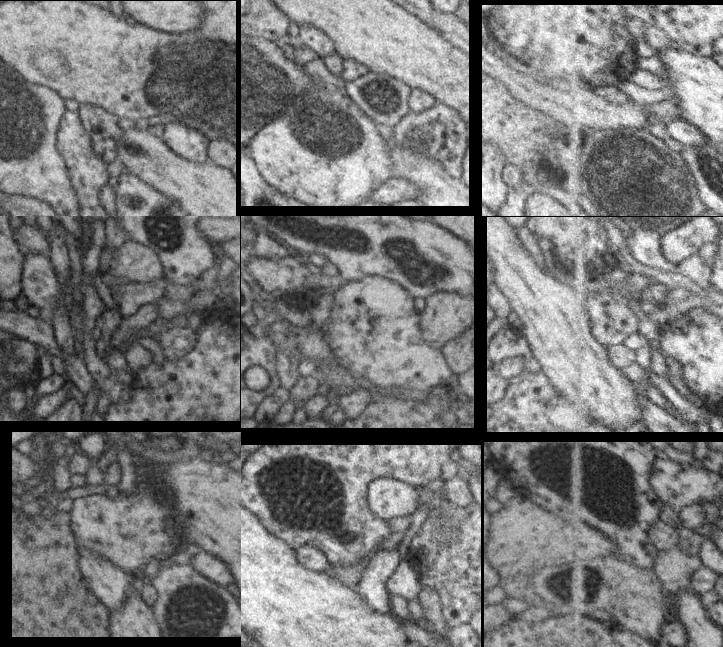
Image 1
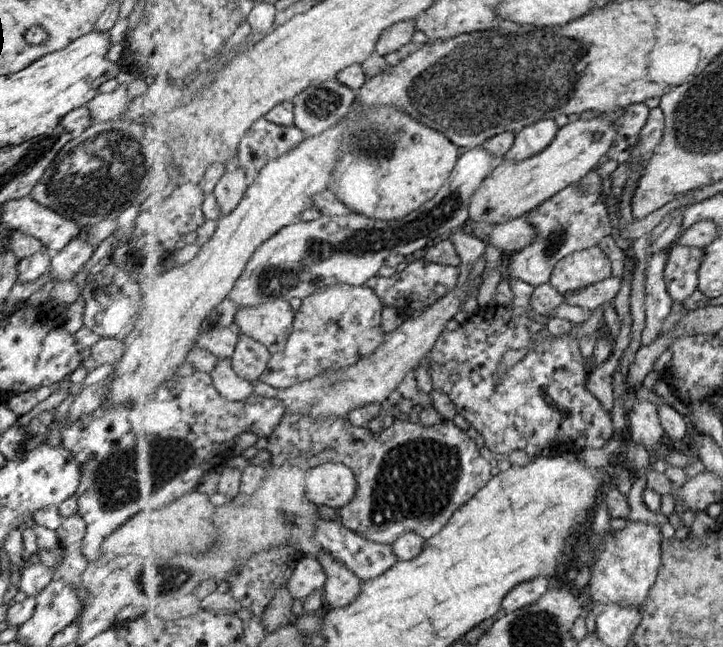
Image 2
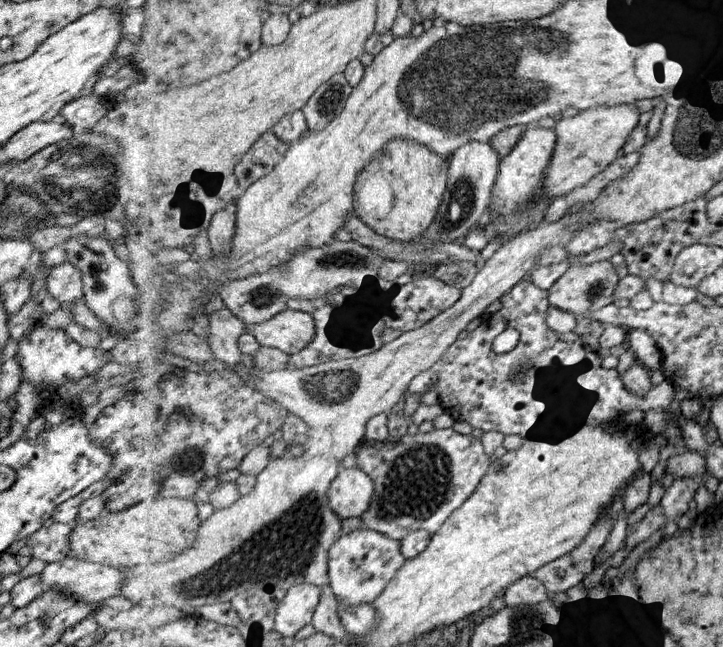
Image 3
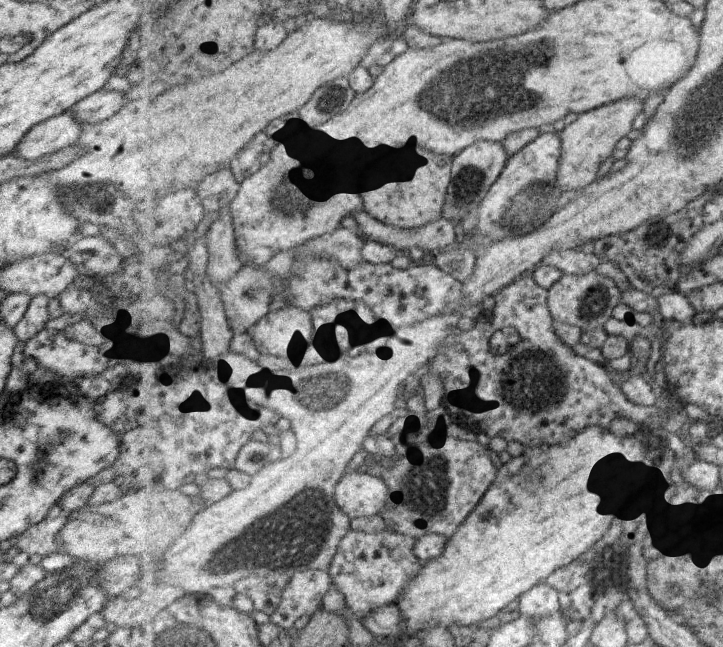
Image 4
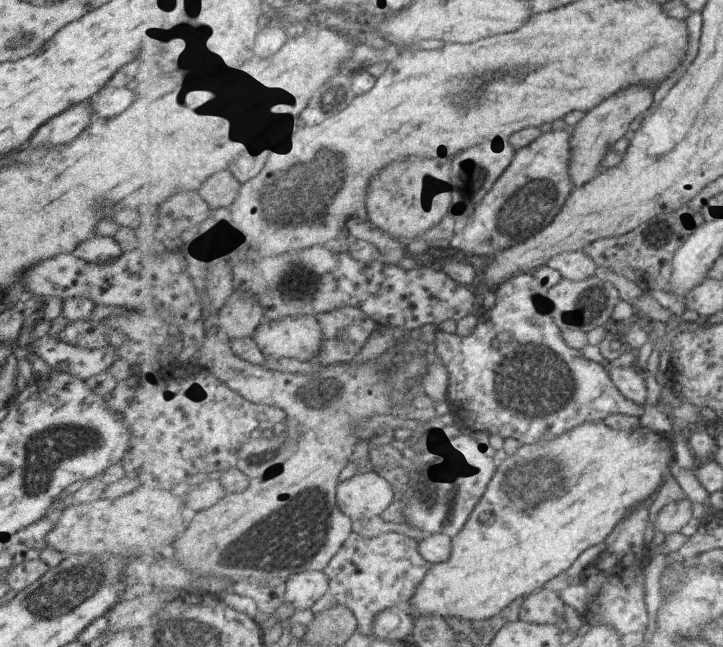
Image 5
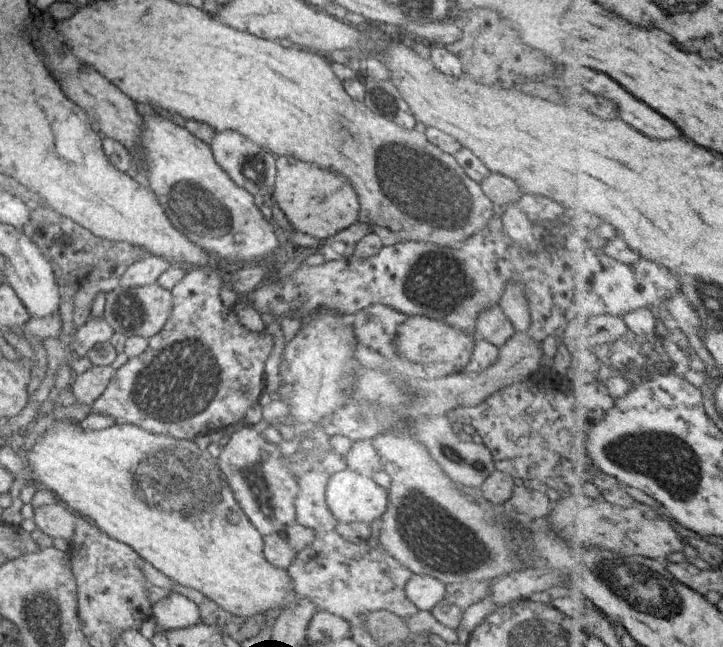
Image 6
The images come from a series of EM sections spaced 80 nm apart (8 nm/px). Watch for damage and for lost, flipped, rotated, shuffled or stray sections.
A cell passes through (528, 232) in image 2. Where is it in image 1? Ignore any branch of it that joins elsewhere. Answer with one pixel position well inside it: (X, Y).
(216, 230)

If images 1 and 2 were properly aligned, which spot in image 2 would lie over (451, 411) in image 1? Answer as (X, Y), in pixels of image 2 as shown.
(256, 415)

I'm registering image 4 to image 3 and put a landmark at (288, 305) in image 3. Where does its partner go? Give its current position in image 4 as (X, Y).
(281, 299)

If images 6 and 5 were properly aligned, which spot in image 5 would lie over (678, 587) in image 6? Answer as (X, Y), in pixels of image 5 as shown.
(40, 583)

